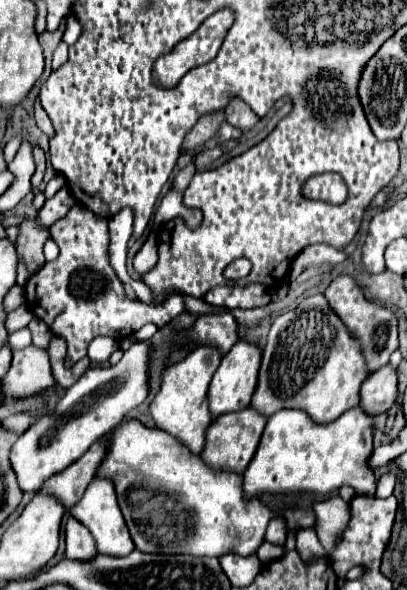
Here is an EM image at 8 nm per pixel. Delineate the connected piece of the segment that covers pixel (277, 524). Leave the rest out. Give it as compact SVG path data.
M277 515L277 517L273 517L273 519L269 521L269 527L267 527L267 535L265 535L265 539L271 541L271 543L277 543L277 545L285 543L285 539L287 539L285 517Z

